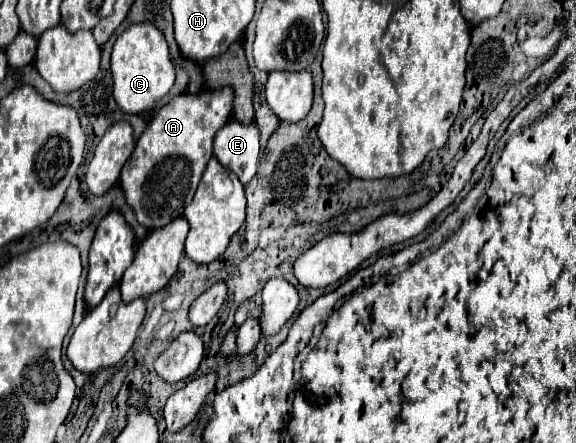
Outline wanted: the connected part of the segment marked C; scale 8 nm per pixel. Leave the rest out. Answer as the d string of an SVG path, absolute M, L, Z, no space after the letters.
M151 22L131 24L123 34L117 36L111 54L113 74L113 98L119 108L127 114L145 114L157 100L161 100L175 82L175 68L169 56L169 44L163 32Z

